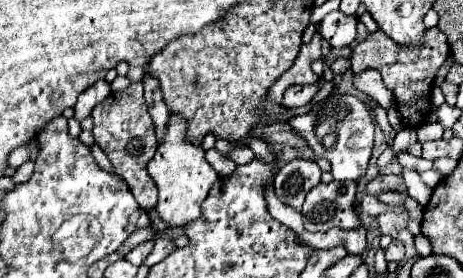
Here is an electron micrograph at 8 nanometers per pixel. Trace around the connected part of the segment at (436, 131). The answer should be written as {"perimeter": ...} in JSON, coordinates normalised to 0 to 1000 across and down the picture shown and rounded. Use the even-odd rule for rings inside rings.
{"perimeter":[[[916,442],[911,457],[898,464],[898,478],[903,478],[903,507],[916,514],[924,500],[955,500],[959,457],[950,442]]]}

